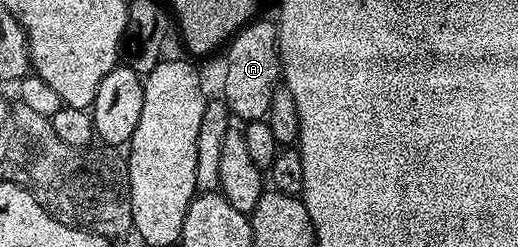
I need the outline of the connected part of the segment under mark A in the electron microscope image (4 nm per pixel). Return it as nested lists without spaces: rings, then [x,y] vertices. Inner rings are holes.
[[[252,20],[230,39],[231,55],[227,58],[227,71],[223,74],[221,97],[240,123],[264,121],[273,100],[273,92],[281,82],[279,65],[279,32],[274,21]]]

